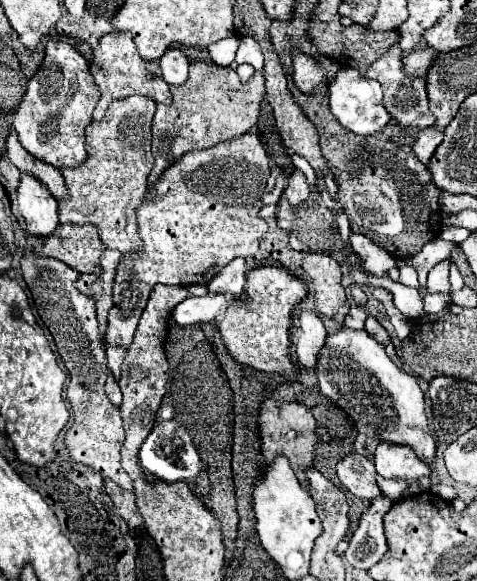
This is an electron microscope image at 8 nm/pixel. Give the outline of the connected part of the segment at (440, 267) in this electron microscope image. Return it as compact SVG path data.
M440 261L438 265L432 267L432 271L428 273L428 281L426 281L426 291L428 293L451 293L449 267L450 261Z

